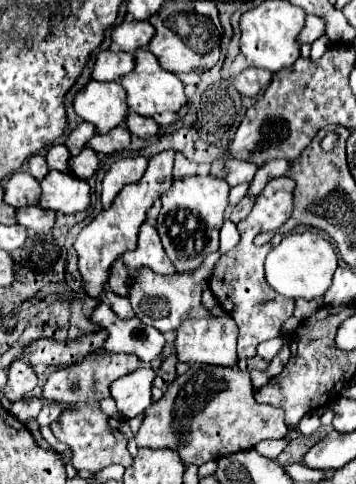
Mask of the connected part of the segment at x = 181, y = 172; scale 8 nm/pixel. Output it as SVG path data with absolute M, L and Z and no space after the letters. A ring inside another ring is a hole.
M180 153L176 155L176 161L174 161L174 177L176 179L182 179L182 177L188 177L188 175L196 175L198 171L198 165L184 159Z

